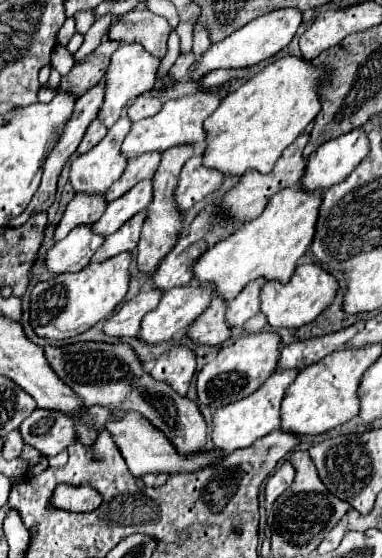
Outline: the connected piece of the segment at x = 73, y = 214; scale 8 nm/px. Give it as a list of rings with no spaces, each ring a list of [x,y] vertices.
[[[74,195],[74,199],[68,203],[60,223],[56,225],[54,231],[54,241],[64,239],[74,227],[78,225],[92,225],[100,215],[104,213],[106,207],[104,195]]]

